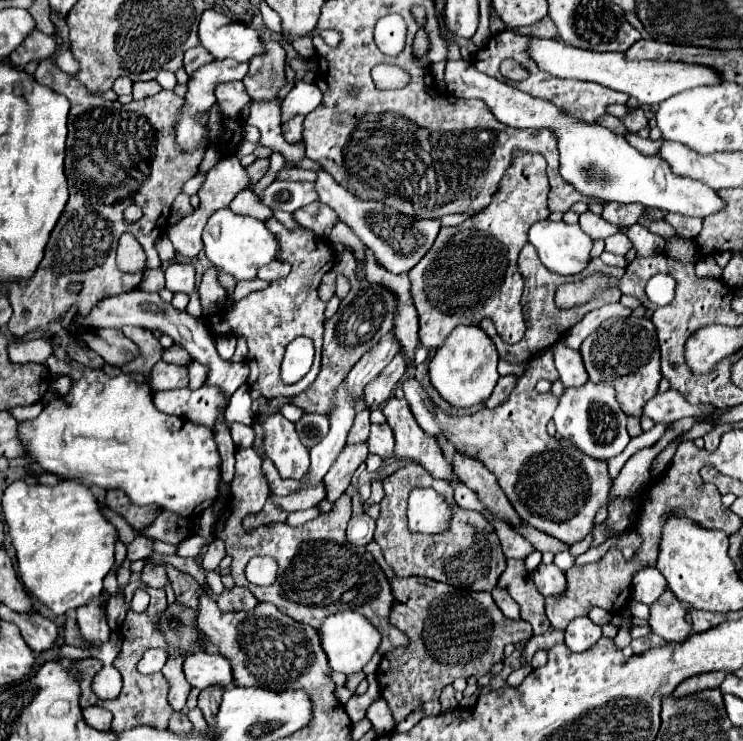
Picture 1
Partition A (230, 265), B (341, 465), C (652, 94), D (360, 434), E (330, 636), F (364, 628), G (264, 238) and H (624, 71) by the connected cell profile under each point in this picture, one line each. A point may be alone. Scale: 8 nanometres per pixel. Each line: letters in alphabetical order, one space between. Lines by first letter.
A G
B
C H
D
E F

